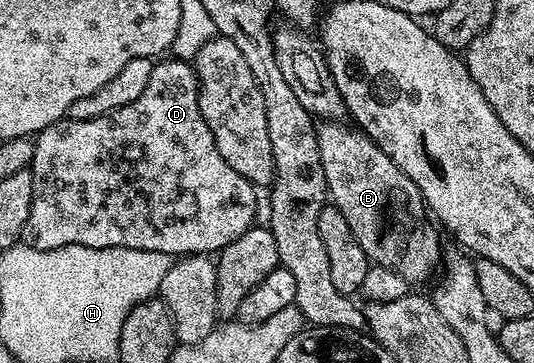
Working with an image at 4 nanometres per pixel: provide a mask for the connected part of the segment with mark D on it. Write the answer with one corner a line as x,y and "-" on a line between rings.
186,60
155,61
152,68
152,76
144,92
140,92
139,98
132,100
132,104
124,104
124,108
116,108
116,112
108,112
108,116
96,116
96,120
72,120
62,118
54,122
48,128
44,128
33,139
34,160
32,169
34,172
34,195
32,196
32,208
28,212
28,224
24,224
22,242
37,250
55,250
65,246
87,246
88,248
136,248
148,252
164,252
171,256
185,256
188,254
217,255
236,236
244,236
250,227
255,225
258,214
258,194
253,182
240,176
224,156
220,156
220,148
216,148
216,140
212,136
212,128
204,124
204,116
200,112
200,93
198,88
198,74
193,65

